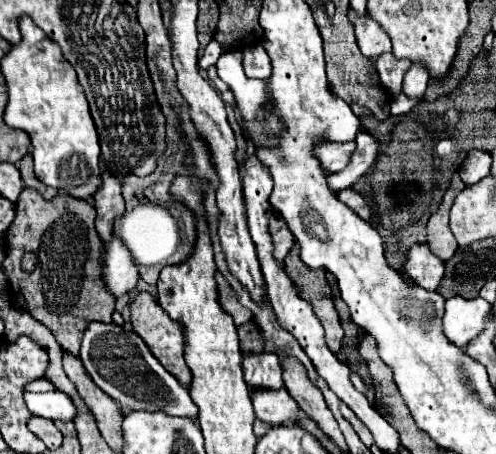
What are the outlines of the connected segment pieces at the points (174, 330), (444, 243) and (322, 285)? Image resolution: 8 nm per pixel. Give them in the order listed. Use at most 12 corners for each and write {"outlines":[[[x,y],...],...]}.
{"outlines":[[[139,291],[131,301],[133,331],[185,387],[185,329],[159,301]],[[453,177],[427,223],[431,253],[447,261],[457,251],[449,229],[453,197],[465,183]],[[299,245],[283,261],[299,293],[325,327],[327,347],[337,353],[343,327],[333,307],[325,269],[299,259]]]}

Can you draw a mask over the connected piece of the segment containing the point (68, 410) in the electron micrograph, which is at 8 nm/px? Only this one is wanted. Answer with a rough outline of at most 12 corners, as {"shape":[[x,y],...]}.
{"shape":[[63,391],[25,393],[33,415],[73,421],[77,407]]}

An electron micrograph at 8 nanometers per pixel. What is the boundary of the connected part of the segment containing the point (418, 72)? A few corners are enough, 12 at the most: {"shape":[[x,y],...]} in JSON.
{"shape":[[411,65],[401,91],[407,97],[421,99],[427,81],[427,69]]}

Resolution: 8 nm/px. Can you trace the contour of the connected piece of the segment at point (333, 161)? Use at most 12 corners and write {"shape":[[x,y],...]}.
{"shape":[[323,143],[315,155],[329,173],[349,165],[351,143]]}

